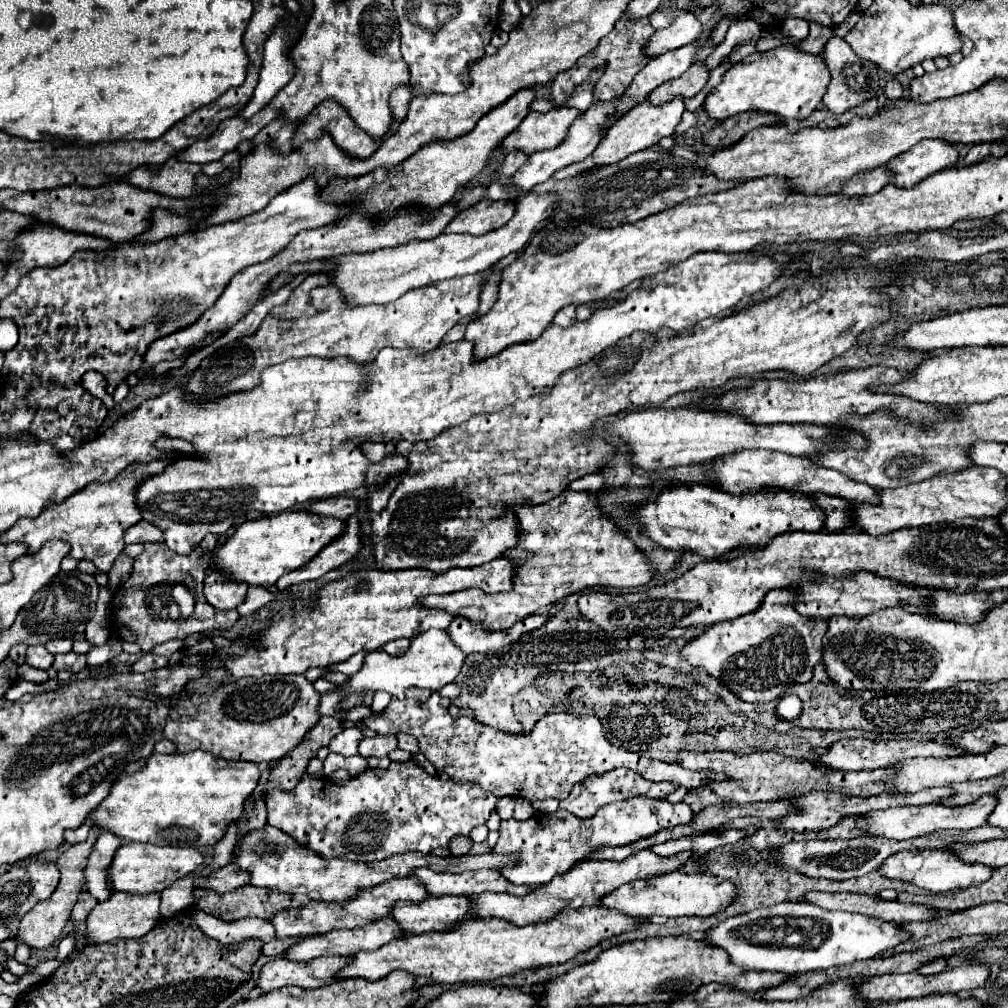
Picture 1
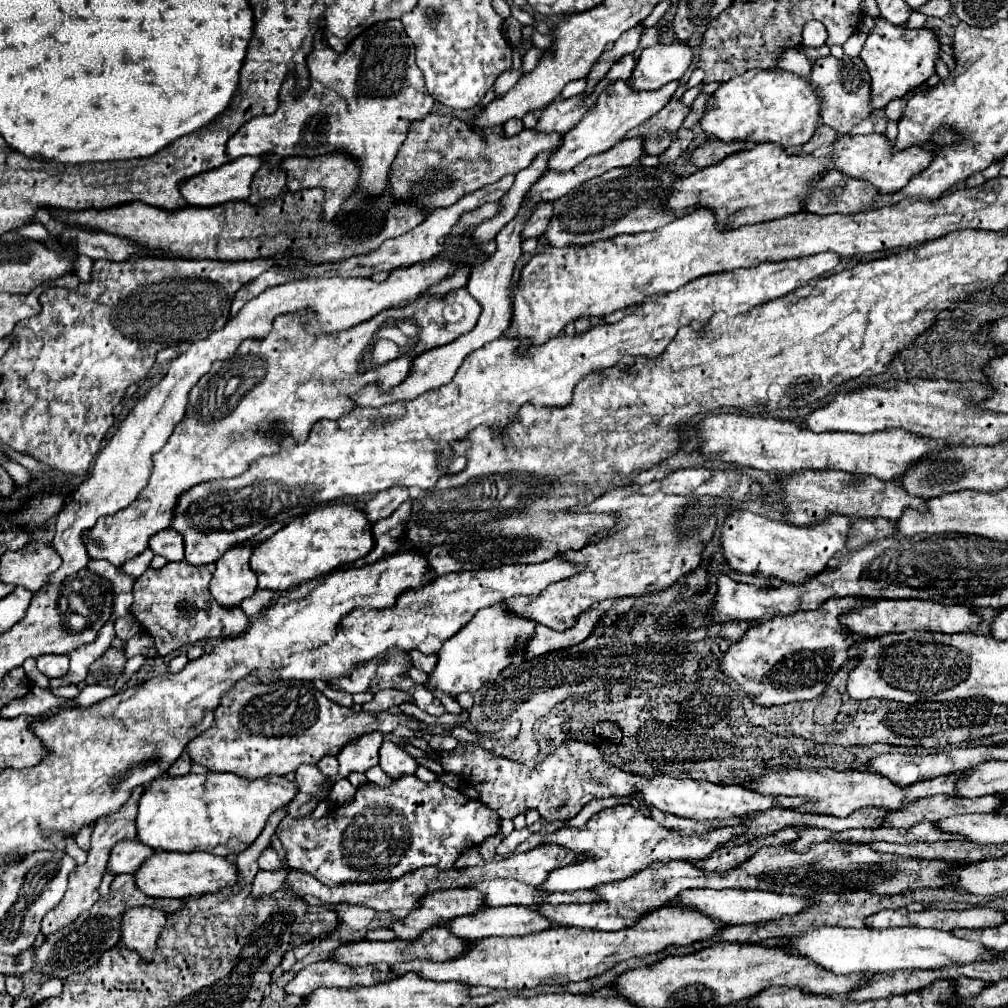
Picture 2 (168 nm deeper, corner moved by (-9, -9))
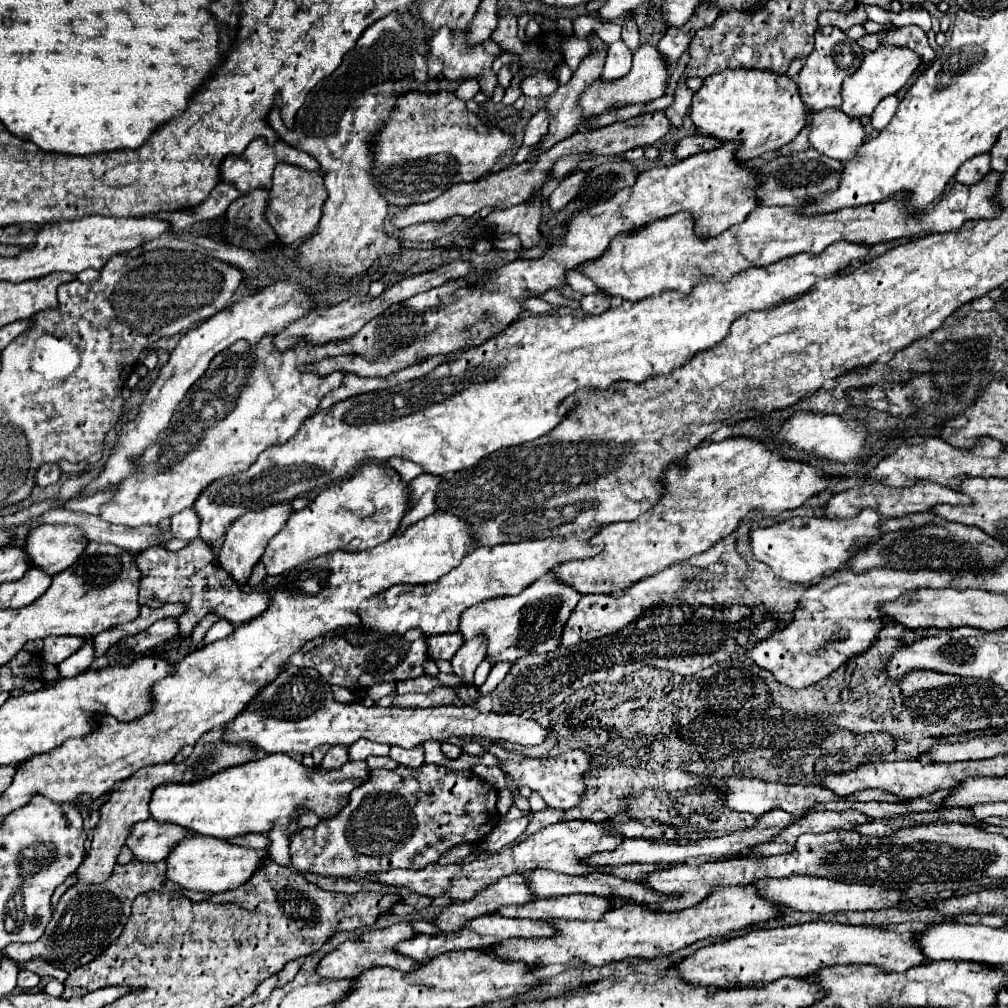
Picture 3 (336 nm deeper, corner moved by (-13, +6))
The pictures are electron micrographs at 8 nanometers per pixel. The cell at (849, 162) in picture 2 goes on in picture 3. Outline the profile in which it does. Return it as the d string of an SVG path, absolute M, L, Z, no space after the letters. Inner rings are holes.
M825 109L825 113L813 111L809 143L821 155L849 161L857 157L865 139L867 133L863 123L859 119L851 119L841 109Z

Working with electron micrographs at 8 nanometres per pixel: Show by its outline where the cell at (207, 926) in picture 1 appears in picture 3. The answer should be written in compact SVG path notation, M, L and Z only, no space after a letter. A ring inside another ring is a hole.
M297 959L289 961L289 963L281 969L281 973L279 973L279 983L277 983L277 987L285 985L287 981L291 981L291 979L297 975L297 971L299 971L299 961L297 961Z

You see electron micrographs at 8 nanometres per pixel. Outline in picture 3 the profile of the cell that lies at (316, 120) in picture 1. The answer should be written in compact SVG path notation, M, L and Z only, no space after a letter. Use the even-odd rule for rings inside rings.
M277 163L273 173L271 201L267 205L267 217L279 241L295 243L297 239L313 235L319 225L325 199L327 199L327 191L323 187L323 177L319 171L307 171L303 167L295 167L289 163Z

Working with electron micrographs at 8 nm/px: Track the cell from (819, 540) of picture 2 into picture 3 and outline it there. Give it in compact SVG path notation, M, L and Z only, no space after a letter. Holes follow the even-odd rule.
M861 509L859 515L847 519L793 517L771 527L757 527L749 531L749 543L753 555L767 563L777 577L791 583L813 583L825 573L841 569L845 561L865 545L875 543L881 537L881 521L883 517L873 513L873 509Z

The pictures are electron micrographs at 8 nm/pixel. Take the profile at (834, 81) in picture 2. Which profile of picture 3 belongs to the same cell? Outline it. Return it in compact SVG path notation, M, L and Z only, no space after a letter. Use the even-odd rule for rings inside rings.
M821 27L815 33L815 49L805 59L805 65L799 73L797 85L801 89L801 97L805 105L813 111L821 111L827 107L841 107L841 87L845 77L851 77L863 63L863 49L857 41L849 39L837 27Z

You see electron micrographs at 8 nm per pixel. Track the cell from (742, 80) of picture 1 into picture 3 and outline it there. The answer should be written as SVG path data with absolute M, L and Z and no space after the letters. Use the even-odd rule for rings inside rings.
M729 69L711 75L709 79L703 81L703 87L695 93L691 111L689 111L697 131L701 135L711 135L721 141L739 141L739 159L741 161L751 161L763 153L777 151L783 145L791 143L799 131L807 125L807 107L801 101L799 87L793 79L789 79L785 73L775 73L767 69Z

